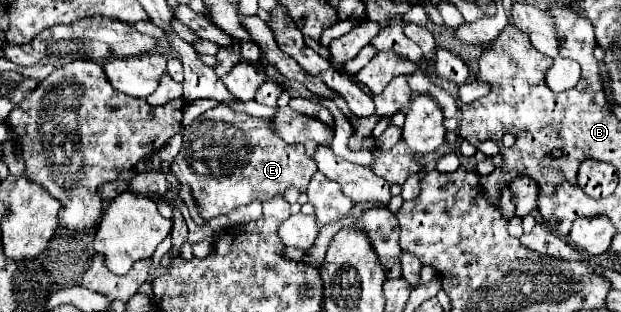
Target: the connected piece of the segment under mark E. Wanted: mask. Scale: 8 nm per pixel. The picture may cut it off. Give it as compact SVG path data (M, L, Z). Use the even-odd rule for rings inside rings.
M224 104L198 116L190 126L184 126L182 134L184 144L170 168L182 184L192 188L192 196L204 220L228 214L252 200L266 202L274 196L284 196L290 186L306 190L310 176L318 170L314 160L306 156L302 144L278 140L278 136L266 128L264 118L235 113ZM214 172L220 172L220 176Z

